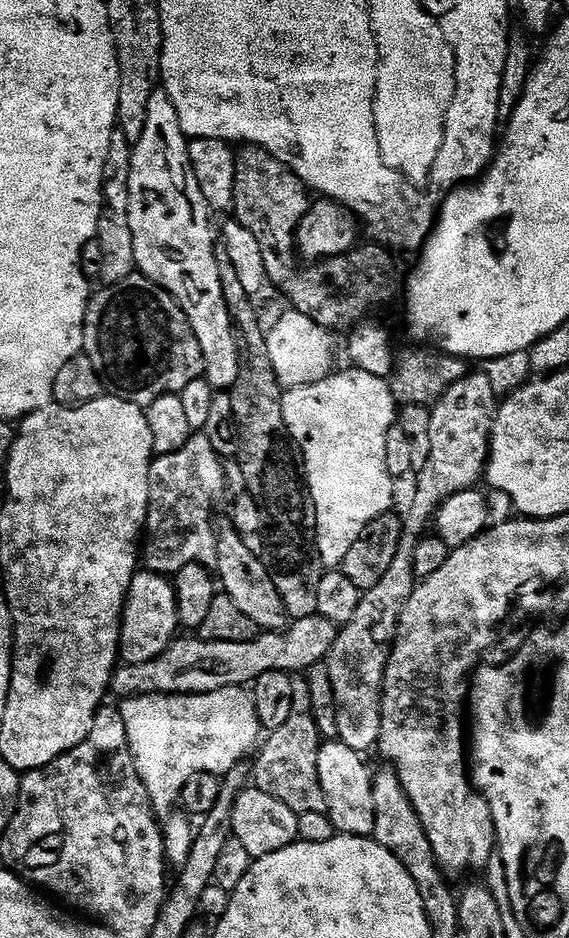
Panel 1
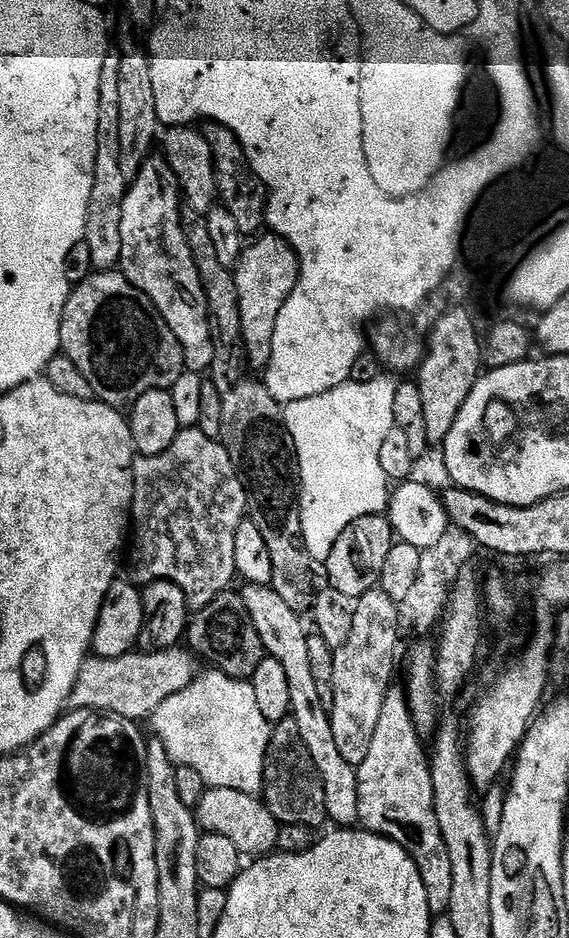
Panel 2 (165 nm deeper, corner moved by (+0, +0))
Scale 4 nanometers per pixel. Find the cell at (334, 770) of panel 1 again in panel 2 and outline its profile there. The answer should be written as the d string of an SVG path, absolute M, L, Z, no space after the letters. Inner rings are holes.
M245 583L243 587L242 595L246 602L246 610L250 610L250 622L254 622L254 630L258 630L258 638L262 638L265 653L273 656L285 670L290 685L292 707L290 719L298 722L302 742L306 742L306 750L310 750L310 758L314 758L314 766L318 766L318 774L326 790L328 819L341 829L351 829L360 818L356 768L350 762L346 762L342 754L338 754L338 745L334 743L334 726L330 709L322 706L318 685L314 682L314 669L310 666L309 629L304 629L304 624L300 621L303 620L301 613L290 610L290 606L286 606L286 601L269 585Z

